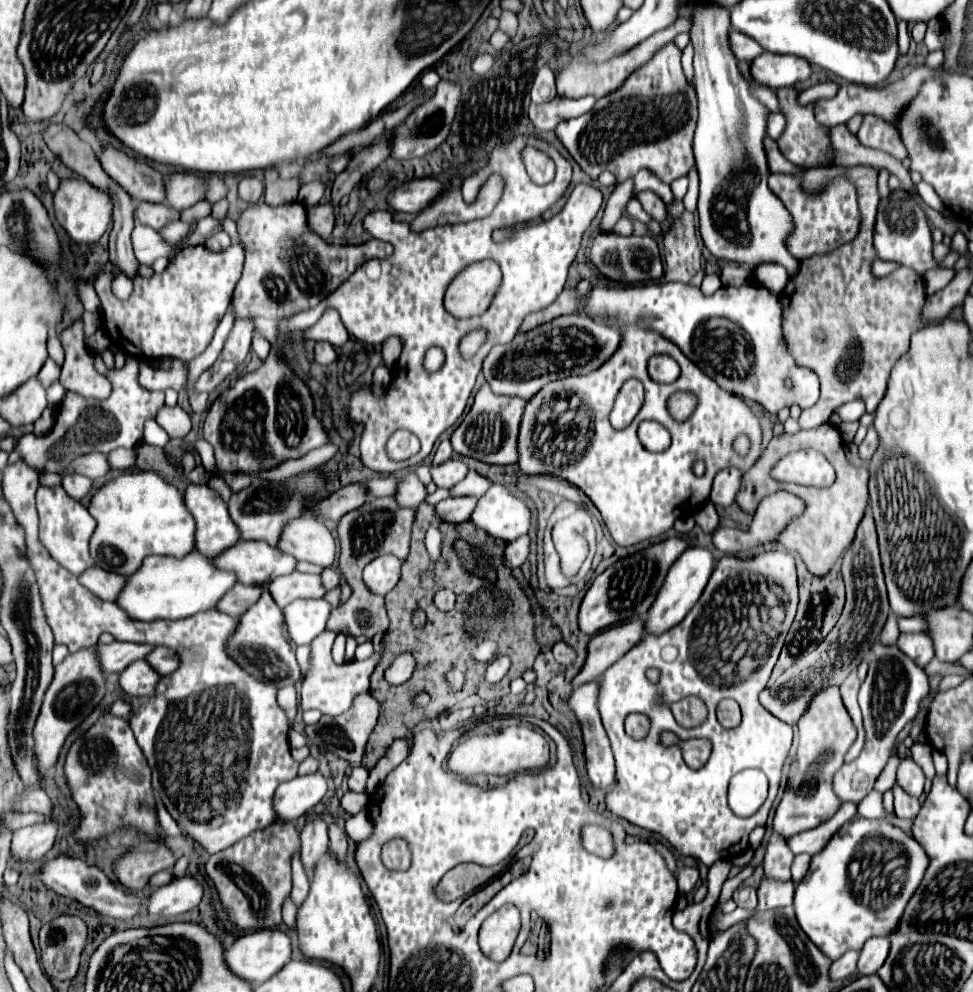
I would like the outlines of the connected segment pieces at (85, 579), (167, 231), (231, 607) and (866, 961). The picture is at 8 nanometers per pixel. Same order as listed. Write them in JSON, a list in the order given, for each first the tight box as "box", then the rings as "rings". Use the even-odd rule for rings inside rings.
[{"box":[80,568,126,602],"rings":[[[90,568],[82,574],[80,584],[86,586],[98,598],[116,602],[122,588],[126,586],[126,578],[120,574],[114,574],[114,572],[106,572],[102,568]]]},{"box":[160,220,192,242],"rings":[[[178,220],[178,222],[170,222],[170,224],[166,224],[166,228],[162,228],[160,234],[162,234],[164,240],[168,240],[168,242],[180,242],[180,240],[184,240],[184,238],[188,236],[190,228],[192,228],[190,222],[182,222],[182,220]]]},{"box":[218,584,266,616],"rings":[[[236,584],[218,604],[218,610],[230,614],[230,616],[242,616],[256,600],[262,596],[266,588],[264,586],[246,586],[246,584]]]},{"box":[858,936,890,974],"rings":[[[886,936],[870,938],[862,948],[862,954],[858,960],[858,972],[860,974],[876,974],[876,970],[884,964],[888,952],[890,952],[890,940]]]}]

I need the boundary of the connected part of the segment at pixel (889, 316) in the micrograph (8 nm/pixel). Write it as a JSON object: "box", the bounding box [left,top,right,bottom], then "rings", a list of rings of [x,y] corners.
{"box":[780,166,942,430],"rings":[[[872,166],[810,168],[800,176],[804,178],[806,188],[816,190],[838,174],[850,176],[858,186],[862,214],[860,232],[850,244],[844,244],[830,254],[802,260],[800,272],[796,278],[790,278],[780,296],[784,304],[784,336],[790,354],[798,364],[814,370],[822,384],[820,400],[800,414],[798,424],[806,430],[824,424],[836,406],[856,398],[864,400],[866,412],[876,412],[886,394],[890,370],[910,348],[910,336],[922,328],[942,324],[942,320],[922,318],[926,288],[920,274],[904,266],[884,278],[874,278],[870,272],[870,266],[876,260],[872,236],[880,202],[876,190],[878,170]]]}

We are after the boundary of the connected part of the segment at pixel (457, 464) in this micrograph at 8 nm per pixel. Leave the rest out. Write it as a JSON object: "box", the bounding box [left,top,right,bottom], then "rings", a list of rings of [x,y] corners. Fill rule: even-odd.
{"box":[430,458,468,488],"rings":[[[452,458],[440,466],[432,466],[430,468],[432,472],[432,480],[438,488],[454,488],[460,480],[464,480],[464,476],[468,474],[468,466],[458,460],[458,458]]]}

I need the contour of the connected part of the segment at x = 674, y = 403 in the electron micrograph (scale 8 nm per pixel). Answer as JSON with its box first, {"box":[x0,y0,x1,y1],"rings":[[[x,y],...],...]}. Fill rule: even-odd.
{"box":[670,394,696,420],"rings":[[[674,394],[672,398],[670,398],[670,414],[676,418],[676,420],[686,420],[690,414],[692,414],[692,410],[694,410],[694,404],[696,404],[696,398],[692,396],[692,394]]]}

